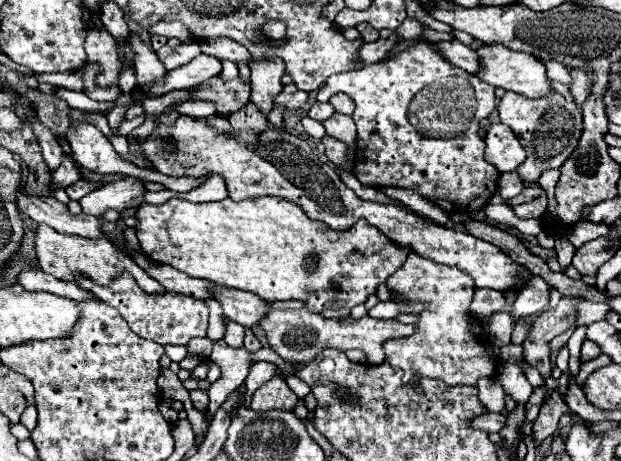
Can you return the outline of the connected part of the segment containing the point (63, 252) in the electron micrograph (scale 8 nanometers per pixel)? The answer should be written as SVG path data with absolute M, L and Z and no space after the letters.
M40 224L36 230L36 256L38 256L38 264L40 264L42 272L52 274L54 278L64 280L64 282L78 284L74 274L82 274L88 280L94 280L94 284L106 286L106 284L110 284L110 280L114 280L114 276L128 272L134 276L136 284L144 292L150 292L150 294L166 292L166 288L162 288L162 284L158 284L158 280L154 280L152 276L146 276L146 272L142 272L142 268L138 264L134 264L134 260L130 260L124 252L120 252L106 238L90 240L90 238L82 238L82 236L66 236L66 234L60 234L46 224Z

